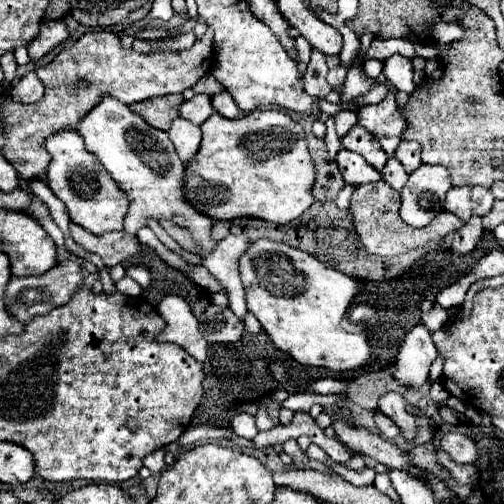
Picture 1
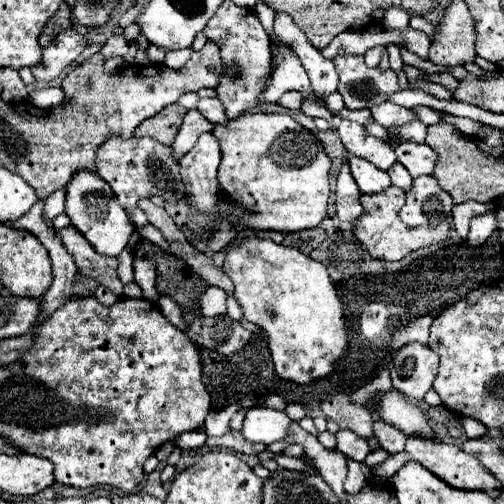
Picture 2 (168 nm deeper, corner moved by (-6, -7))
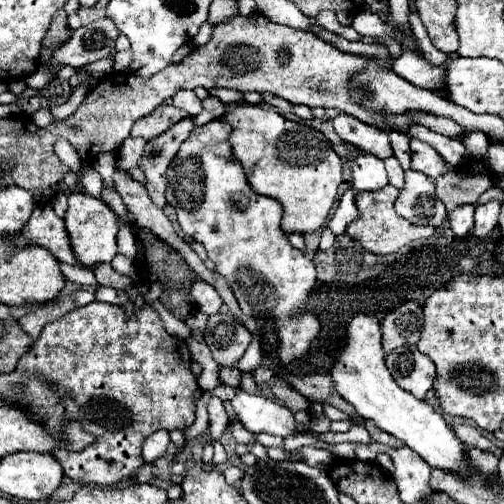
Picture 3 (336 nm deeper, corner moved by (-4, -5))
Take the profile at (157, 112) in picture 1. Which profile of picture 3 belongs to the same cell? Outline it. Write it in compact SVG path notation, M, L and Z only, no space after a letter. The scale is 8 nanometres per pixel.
M161 104L157 110L153 110L153 114L141 118L141 122L135 122L131 136L141 136L145 140L151 140L159 134L163 134L165 130L169 130L173 124L177 124L179 120L187 118L189 114L185 114L185 110L179 110L171 104Z

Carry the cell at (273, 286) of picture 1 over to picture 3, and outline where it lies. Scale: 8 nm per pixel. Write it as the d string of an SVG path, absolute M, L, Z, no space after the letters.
M213 120L205 126L199 126L191 136L181 144L177 156L173 158L167 170L167 190L165 198L177 212L177 222L181 230L205 246L209 258L215 262L217 272L229 282L241 310L253 318L275 318L279 334L279 358L283 364L289 364L295 358L305 358L311 346L311 340L319 334L317 316L307 310L307 298L317 282L317 270L313 260L305 252L289 244L287 234L281 230L283 208L275 198L255 194L245 178L245 170L233 158L229 144L231 126L221 120Z

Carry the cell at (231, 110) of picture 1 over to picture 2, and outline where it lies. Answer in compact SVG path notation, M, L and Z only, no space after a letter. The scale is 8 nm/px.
M201 98L197 108L211 124L227 124L229 122L227 114L223 112L223 104L219 104L219 98Z

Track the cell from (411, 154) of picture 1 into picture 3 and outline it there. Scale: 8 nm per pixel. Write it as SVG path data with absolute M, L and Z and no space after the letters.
M411 138L411 170L423 172L429 178L437 178L445 174L447 162L429 144L417 138Z

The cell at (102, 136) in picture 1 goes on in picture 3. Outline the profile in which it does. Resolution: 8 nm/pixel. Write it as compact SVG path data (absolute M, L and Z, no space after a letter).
M127 138L121 146L121 150L117 152L117 168L125 170L125 172L131 172L133 166L139 166L139 160L143 156L143 146L145 146L145 140L143 138Z

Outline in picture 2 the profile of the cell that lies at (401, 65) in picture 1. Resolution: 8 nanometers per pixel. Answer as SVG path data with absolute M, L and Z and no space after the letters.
M387 44L387 52L389 52L389 62L391 62L391 70L395 74L403 72L403 60L401 60L401 52L399 52L399 46L397 44Z

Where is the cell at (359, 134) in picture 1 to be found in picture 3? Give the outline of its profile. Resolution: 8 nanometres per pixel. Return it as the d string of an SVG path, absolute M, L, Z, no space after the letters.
M339 114L333 118L333 126L335 132L349 144L355 144L359 150L367 152L367 154L377 154L377 158L385 160L389 156L393 156L391 150L391 142L389 142L389 134L369 126L349 114Z

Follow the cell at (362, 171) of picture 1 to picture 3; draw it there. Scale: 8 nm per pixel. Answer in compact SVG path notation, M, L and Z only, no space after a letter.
M359 154L353 162L353 188L379 190L385 184L387 184L387 172L383 160L373 154Z

